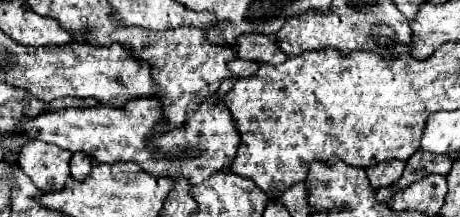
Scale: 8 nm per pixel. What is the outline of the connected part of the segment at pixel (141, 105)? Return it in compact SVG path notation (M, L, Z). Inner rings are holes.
M235 58L231 64L227 64L227 68L231 76L221 82L219 90L207 96L207 100L199 102L195 110L187 112L183 126L165 130L163 134L159 132L159 124L163 120L163 102L155 96L131 100L125 104L125 108L97 104L93 108L49 110L19 124L19 130L33 140L43 140L69 152L87 152L87 156L91 156L95 162L135 162L141 166L141 170L153 176L183 176L189 180L189 184L201 184L213 172L229 172L235 152L241 144L235 120L227 106L219 102L219 96L223 98L225 92L231 90L235 78L253 76L259 70L259 64Z

